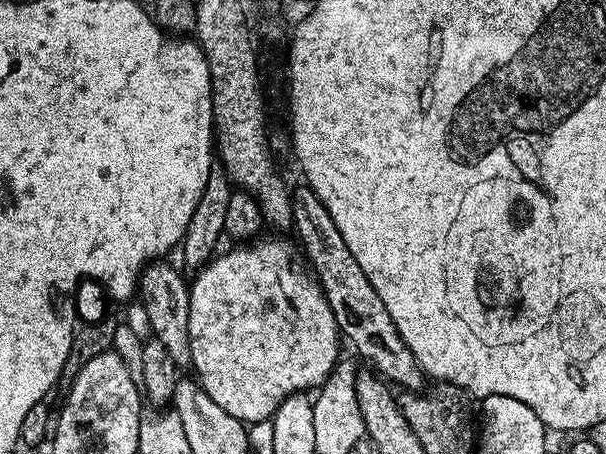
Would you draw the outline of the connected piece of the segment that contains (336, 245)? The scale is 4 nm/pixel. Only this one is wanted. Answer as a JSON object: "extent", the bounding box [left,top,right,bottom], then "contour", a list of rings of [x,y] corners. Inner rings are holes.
{"extent":[291,185,426,393],"contour":[[[300,185],[297,191],[295,188],[291,196],[292,227],[300,238],[303,258],[312,274],[320,280],[320,288],[324,291],[343,338],[347,342],[349,339],[356,346],[357,353],[366,362],[373,363],[368,365],[375,368],[389,384],[397,388],[405,387],[403,390],[408,393],[419,392],[426,383],[420,361],[414,357],[414,353],[398,333],[394,317],[390,317],[390,309],[386,309],[382,297],[378,297],[378,289],[370,285],[366,273],[362,273],[362,265],[354,261],[354,253],[350,253],[346,241],[342,241],[342,233],[338,233],[334,217],[326,213],[326,205],[318,201],[318,193],[314,193],[314,189],[307,185]]]}

